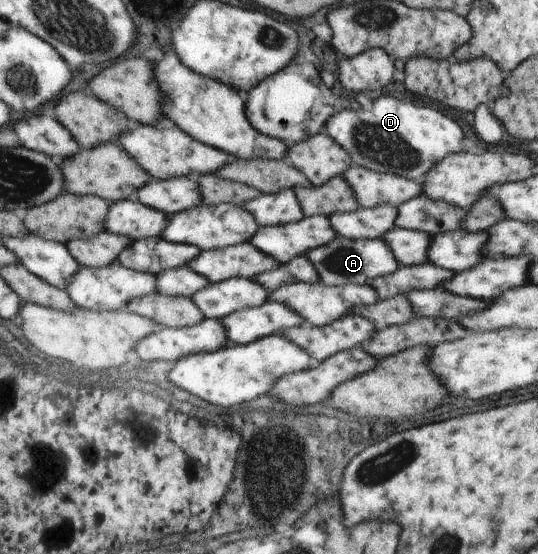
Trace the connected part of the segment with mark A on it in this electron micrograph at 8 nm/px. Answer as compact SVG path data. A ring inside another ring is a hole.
M337 235L335 240L322 247L312 249L306 256L318 271L319 281L331 286L354 284L370 287L376 277L392 275L400 267L383 239L353 240Z

